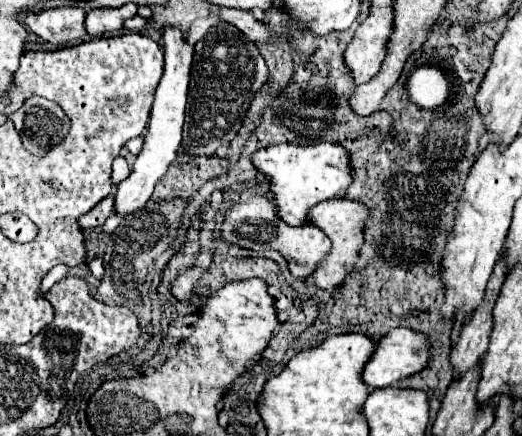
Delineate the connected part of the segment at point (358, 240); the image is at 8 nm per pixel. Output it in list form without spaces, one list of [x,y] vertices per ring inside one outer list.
[[[351,199],[323,201],[321,205],[317,205],[317,209],[313,209],[313,213],[309,215],[309,223],[323,229],[325,235],[329,235],[329,239],[333,241],[333,249],[331,249],[329,257],[325,259],[325,265],[319,265],[317,273],[313,273],[313,279],[315,279],[319,289],[339,287],[345,281],[345,277],[355,269],[355,265],[359,261],[361,247],[365,243],[363,227],[365,227],[365,221],[369,217],[371,217],[371,209],[357,199],[355,201],[351,201]]]

